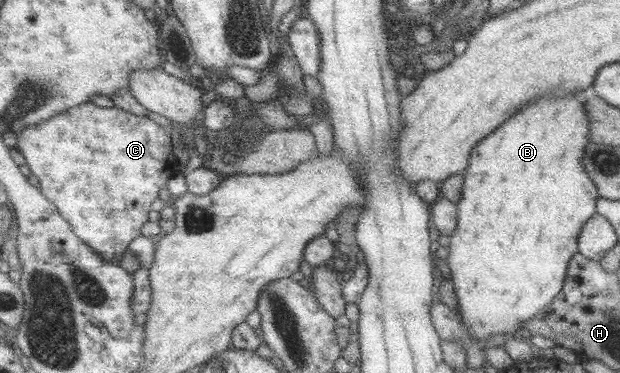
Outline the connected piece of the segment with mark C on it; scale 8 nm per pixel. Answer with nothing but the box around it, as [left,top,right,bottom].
[17,101,179,265]

